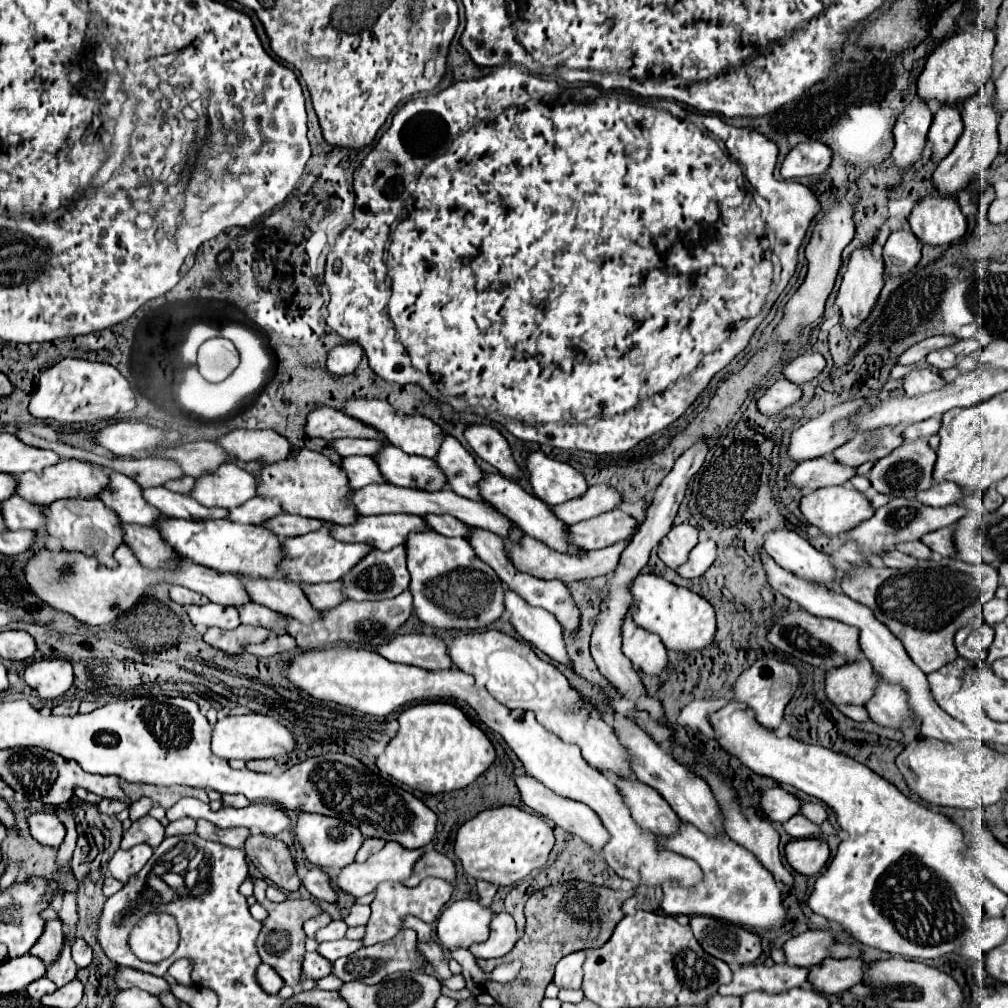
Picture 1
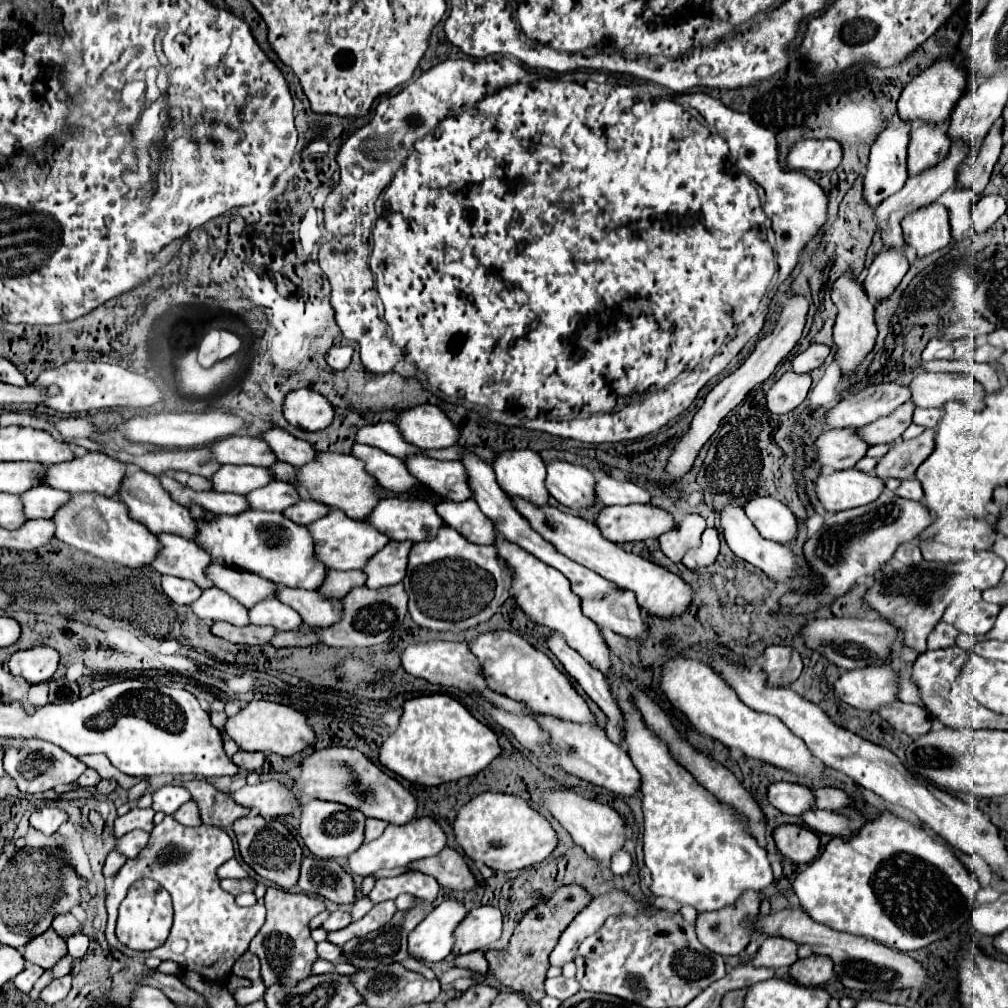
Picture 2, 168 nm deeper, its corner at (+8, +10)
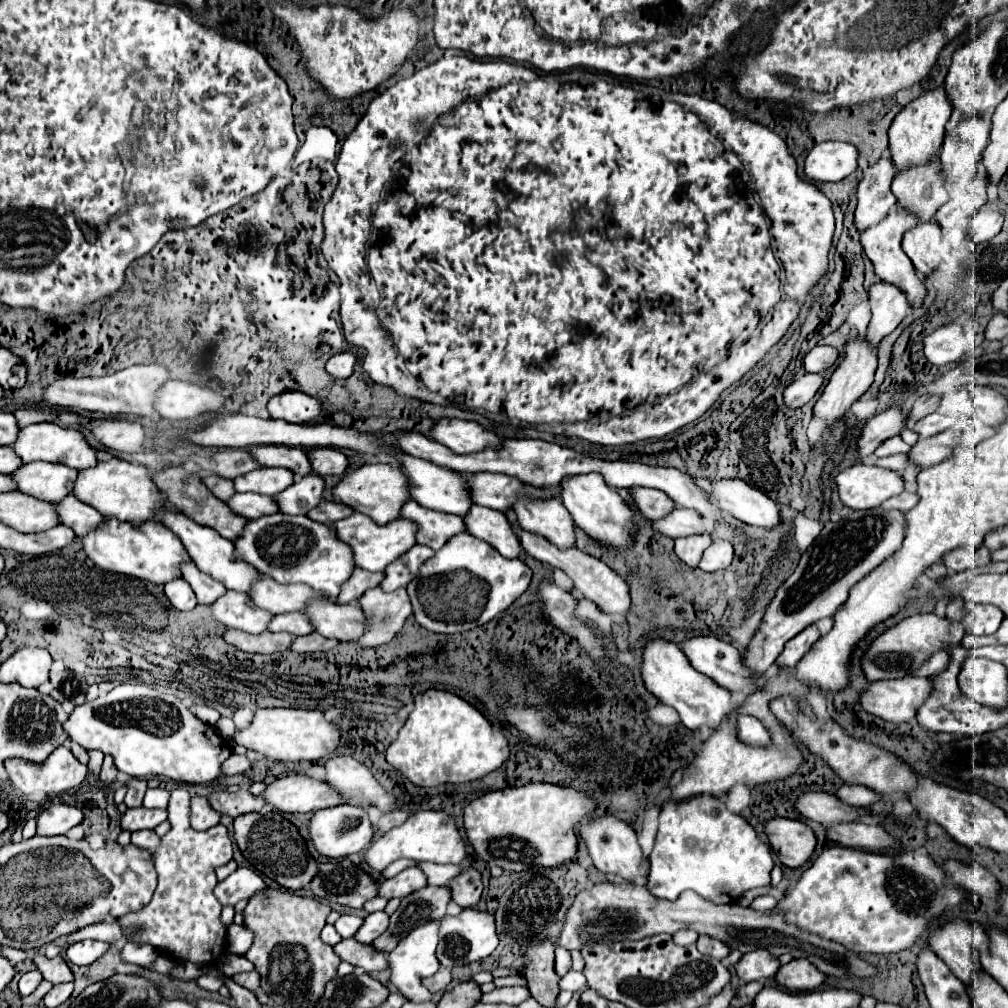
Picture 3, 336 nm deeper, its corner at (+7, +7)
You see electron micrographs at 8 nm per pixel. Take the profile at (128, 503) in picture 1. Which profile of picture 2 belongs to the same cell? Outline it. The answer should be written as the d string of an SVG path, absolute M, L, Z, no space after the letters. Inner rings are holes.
M144 471L128 473L128 477L122 483L120 499L128 505L130 517L146 523L148 529L154 535L172 533L172 535L178 535L178 537L194 541L194 537L196 537L196 521L192 519L192 515L190 515L190 511L186 507L182 507L176 501L172 501L170 493L166 493L166 489L162 487L158 475L150 475L150 473L144 473Z

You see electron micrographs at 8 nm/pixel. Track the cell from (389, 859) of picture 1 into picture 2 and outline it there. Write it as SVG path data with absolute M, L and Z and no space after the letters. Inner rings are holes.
M418 817L406 825L388 825L386 831L378 839L364 843L356 853L348 857L348 869L350 873L366 877L366 875L376 873L378 869L402 867L412 861L438 855L444 847L446 847L446 833L442 831L442 827L430 817Z

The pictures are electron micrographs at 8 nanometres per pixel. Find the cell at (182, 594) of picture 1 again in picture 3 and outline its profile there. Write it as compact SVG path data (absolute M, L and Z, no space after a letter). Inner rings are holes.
M177 578L173 582L167 582L165 584L165 594L167 594L169 602L177 610L193 610L197 606L195 592L193 592L193 588L183 578Z

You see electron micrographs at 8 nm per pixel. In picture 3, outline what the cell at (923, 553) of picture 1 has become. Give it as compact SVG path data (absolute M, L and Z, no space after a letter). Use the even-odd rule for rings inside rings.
M985 546L977 548L975 552L971 552L971 548L955 548L953 552L947 552L943 556L943 566L949 570L949 572L961 572L961 570L975 570L983 564L989 562L989 550Z

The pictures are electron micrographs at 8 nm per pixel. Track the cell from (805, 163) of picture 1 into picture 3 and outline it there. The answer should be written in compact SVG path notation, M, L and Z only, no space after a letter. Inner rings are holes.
M821 142L805 158L805 176L817 182L839 182L857 168L857 148L847 142Z

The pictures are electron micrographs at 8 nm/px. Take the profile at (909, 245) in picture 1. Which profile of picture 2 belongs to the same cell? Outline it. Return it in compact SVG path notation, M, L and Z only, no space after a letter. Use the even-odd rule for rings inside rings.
M882 249L872 261L864 279L864 289L868 297L876 303L884 303L900 285L906 271L908 259L904 249Z

